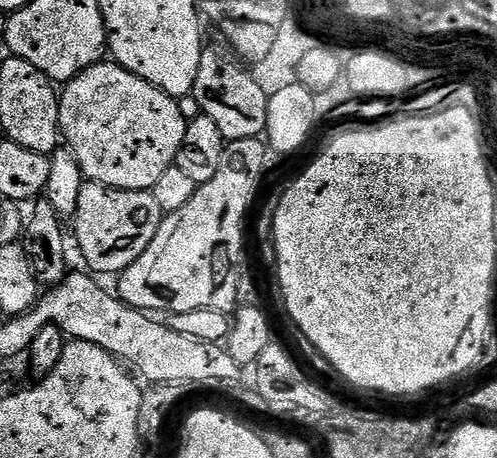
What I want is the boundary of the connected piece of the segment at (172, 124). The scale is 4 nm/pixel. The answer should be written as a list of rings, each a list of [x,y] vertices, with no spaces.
[[[98,63],[87,67],[78,75],[72,77],[70,81],[64,82],[63,88],[60,90],[61,106],[59,107],[59,123],[61,124],[61,136],[64,144],[67,146],[73,158],[79,163],[81,175],[85,181],[94,181],[100,185],[106,185],[112,189],[126,189],[127,191],[146,191],[152,190],[153,184],[158,181],[159,175],[163,175],[163,171],[167,171],[167,167],[171,167],[177,160],[177,152],[183,143],[183,135],[187,124],[187,117],[181,114],[181,109],[174,98],[169,97],[163,91],[159,91],[151,83],[147,83],[143,79],[139,79],[139,75],[135,75],[131,71],[127,71],[122,65],[116,63]]]

